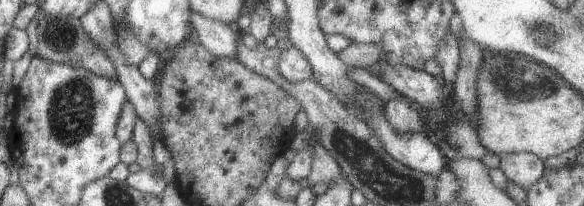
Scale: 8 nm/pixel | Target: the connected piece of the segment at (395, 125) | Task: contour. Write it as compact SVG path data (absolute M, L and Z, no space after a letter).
M391 100L384 104L385 121L399 135L425 133L425 126L415 110L403 100Z

